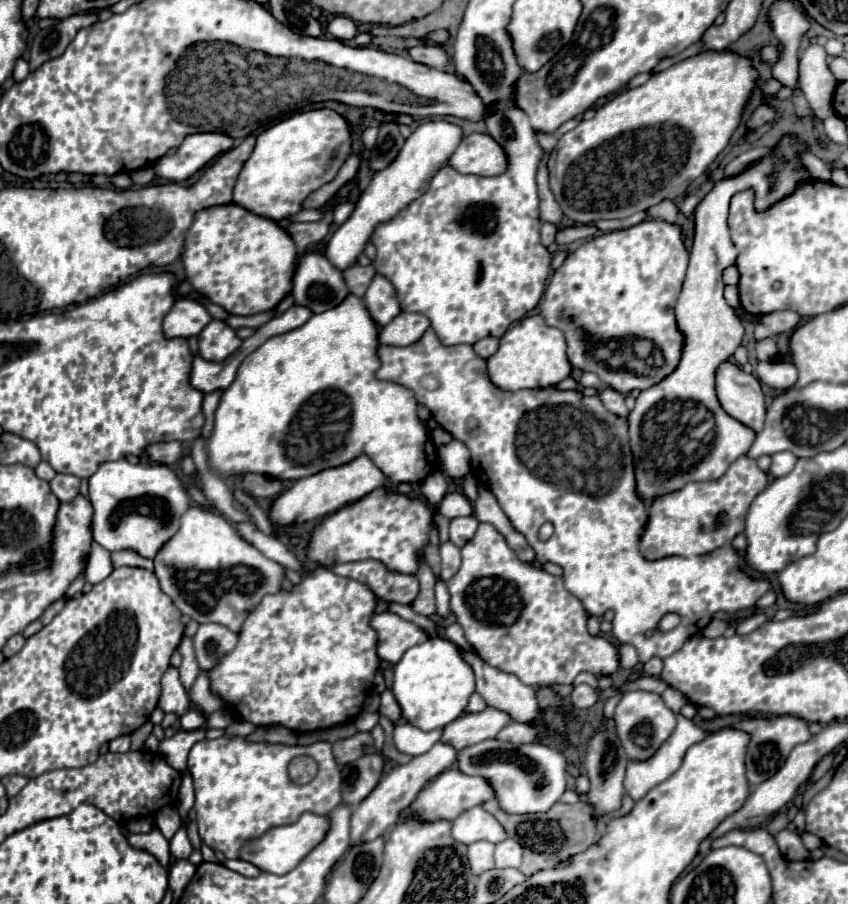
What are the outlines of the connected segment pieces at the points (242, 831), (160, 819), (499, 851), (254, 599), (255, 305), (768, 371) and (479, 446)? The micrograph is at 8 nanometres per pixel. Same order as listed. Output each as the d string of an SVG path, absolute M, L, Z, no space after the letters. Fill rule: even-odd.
M243 737L203 739L189 753L189 771L195 783L199 835L205 845L221 851L227 859L235 859L247 839L261 837L273 827L295 823L303 813L327 815L341 803L341 769L327 741L289 747L247 743ZM297 755L309 755L319 763L315 779L307 785L295 785L287 775L287 765Z
M163 807L157 813L157 827L165 835L165 839L171 839L177 833L177 829L181 827L181 819L179 819L177 809L175 807Z
M505 839L505 841L497 843L497 847L495 847L495 863L499 869L519 867L521 855L523 855L523 847L513 839Z
M191 505L189 511L181 515L181 527L177 529L177 535L173 535L173 539L169 539L169 543L165 543L161 551L157 551L153 563L153 573L159 579L161 591L173 599L175 607L181 613L189 615L197 623L221 623L235 633L239 633L247 617L247 611L251 611L263 595L277 593L285 577L283 567L279 563L267 559L251 543L243 541L225 517L215 515L215 511L209 511L201 505Z
M237 203L197 211L183 249L191 287L203 291L231 315L255 315L277 307L293 287L293 261L295 243L291 235L279 223L253 215Z
M757 361L755 375L761 383L779 391L787 391L797 383L799 371L795 365L785 365L785 361L775 361L775 363L779 365L771 365L769 361Z
M427 329L423 333L423 337L413 343L413 345L407 345L407 347L379 347L379 359L381 359L381 367L377 371L377 379L383 379L383 381L393 381L393 383L399 383L399 385L405 385L407 389L411 389L415 393L415 399L417 403L425 405L435 421L445 429L449 431L455 439L463 441L469 451L471 451L471 473L473 477L479 481L483 481L485 487L489 487L489 491L493 491L493 495L497 497L501 509L507 513L507 517L511 519L513 527L525 535L527 543L535 549L537 553L537 563L545 563L545 561L551 561L555 565L559 565L563 569L563 581L565 581L565 587L583 603L583 607L587 609L589 615L595 615L595 617L601 617L607 609L613 609L615 611L615 621L613 621L613 635L619 643L629 643L637 649L639 653L639 661L641 663L647 663L651 657L669 657L673 655L677 649L681 649L681 645L685 643L685 639L701 633L705 629L705 625L711 621L711 617L717 613L717 611L725 611L725 613L733 613L733 611L739 611L739 609L747 609L751 605L755 605L755 601L765 595L769 591L769 583L765 579L751 579L747 577L741 569L739 569L739 555L737 551L731 547L731 545L725 545L725 547L719 547L711 553L705 553L705 555L699 555L699 557L665 557L665 559L659 559L659 561L645 561L641 551L639 551L639 539L641 539L641 533L643 533L643 527L647 523L647 507L643 503L643 499L639 499L637 491L635 491L635 477L633 477L633 457L629 453L629 447L625 445L627 443L627 419L621 419L617 415L609 415L605 413L599 405L603 405L597 397L585 397L581 395L579 391L557 391L553 387L549 389L523 389L523 391L505 391L505 389L499 389L497 385L493 385L489 381L489 375L487 375L487 361L482 359L473 351L471 345L451 345L451 347L445 347L441 345L441 341L437 339L435 331L433 329ZM543 523L553 523L555 527L555 533L549 541L539 541L537 539L537 531ZM665 613L677 613L681 623L673 629L673 631L659 631L657 625L661 621L661 617ZM645 631L653 631L653 635L647 639L645 637Z

